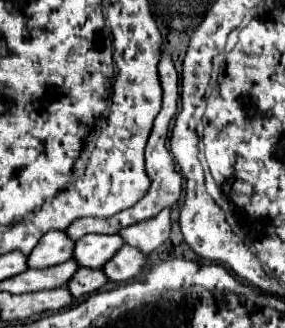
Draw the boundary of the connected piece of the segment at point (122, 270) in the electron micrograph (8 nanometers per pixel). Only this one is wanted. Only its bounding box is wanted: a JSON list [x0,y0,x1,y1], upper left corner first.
[103,245,147,283]

